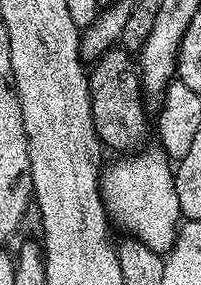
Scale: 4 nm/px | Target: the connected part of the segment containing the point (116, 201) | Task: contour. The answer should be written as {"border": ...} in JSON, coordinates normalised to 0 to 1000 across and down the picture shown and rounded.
{"border":[[[796,516],[736,519],[667,530],[617,551],[627,561],[582,561],[547,589],[537,579],[517,593],[502,688],[567,789],[607,786],[647,832],[751,863],[751,877],[836,891],[881,842],[881,804],[910,772],[891,681],[871,681],[871,589]]]}

